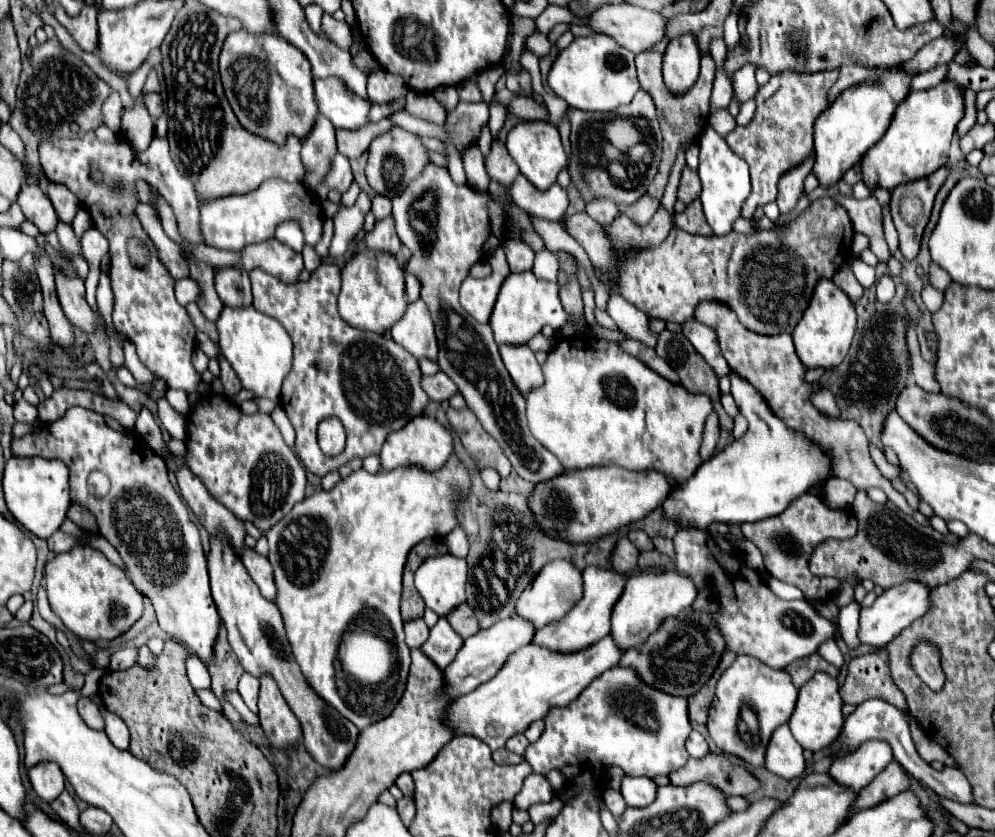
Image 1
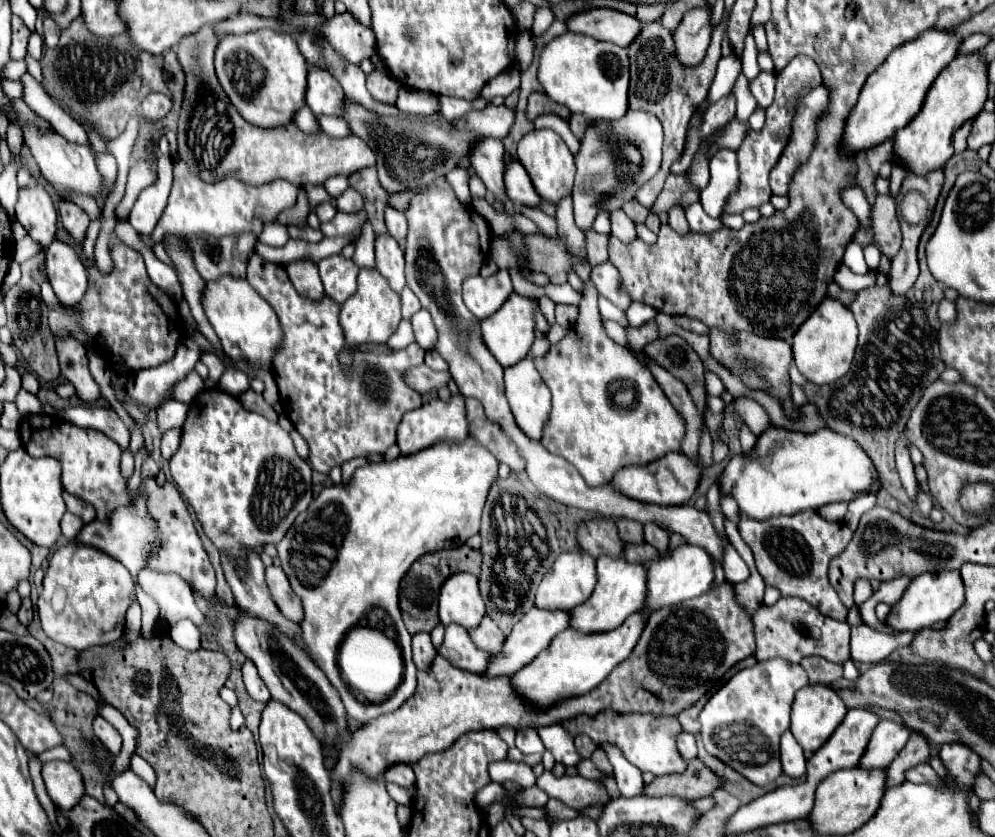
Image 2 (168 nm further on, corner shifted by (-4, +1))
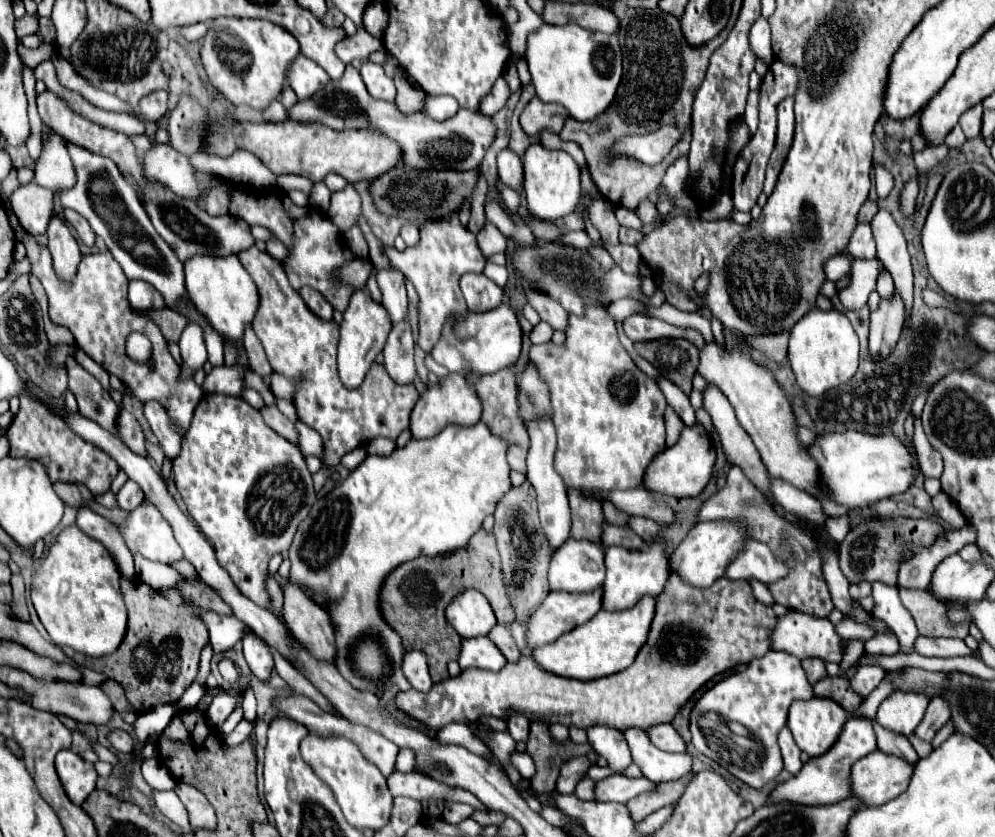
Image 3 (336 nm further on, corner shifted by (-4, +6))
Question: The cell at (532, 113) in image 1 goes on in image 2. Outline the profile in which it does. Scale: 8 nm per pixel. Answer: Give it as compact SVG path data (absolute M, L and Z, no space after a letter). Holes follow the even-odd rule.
M344 97L344 105L342 105L342 119L348 123L350 127L350 121L352 117L356 117L356 133L352 131L352 135L358 135L360 139L364 139L364 143L368 143L368 147L374 151L378 163L376 163L376 169L378 169L378 177L380 177L380 183L382 187L388 191L388 193L400 193L400 191L410 191L410 189L418 189L418 187L426 187L430 185L436 177L440 175L446 175L450 169L456 169L458 163L462 159L466 159L470 155L470 149L484 141L484 139L504 139L514 123L514 109L508 109L506 105L488 105L486 109L482 111L468 111L466 115L458 117L452 121L452 129L446 131L434 123L416 123L416 121L408 121L408 119L402 119L402 117L392 117L392 115L380 115L380 113L374 113L370 109L364 109L362 105L358 103L352 103L352 99Z

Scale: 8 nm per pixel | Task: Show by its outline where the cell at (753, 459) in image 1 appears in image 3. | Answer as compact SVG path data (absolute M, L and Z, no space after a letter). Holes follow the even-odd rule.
M848 430L844 434L818 434L814 444L808 446L808 454L820 462L820 474L824 474L824 490L836 498L842 506L864 508L882 498L904 492L914 480L914 456L900 440L890 434L870 436Z

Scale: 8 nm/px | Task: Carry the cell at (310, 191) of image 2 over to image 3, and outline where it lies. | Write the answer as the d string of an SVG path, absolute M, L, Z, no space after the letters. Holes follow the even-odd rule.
M286 174L286 176L278 176L278 186L282 190L302 190L306 196L310 196L312 188L314 188L314 182L306 176L300 176L300 174Z

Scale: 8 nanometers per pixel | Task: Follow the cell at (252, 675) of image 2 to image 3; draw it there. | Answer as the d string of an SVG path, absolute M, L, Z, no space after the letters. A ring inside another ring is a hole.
M244 638L244 652L246 652L246 662L252 670L252 674L260 680L266 682L274 670L274 660L268 648L260 642L260 638Z

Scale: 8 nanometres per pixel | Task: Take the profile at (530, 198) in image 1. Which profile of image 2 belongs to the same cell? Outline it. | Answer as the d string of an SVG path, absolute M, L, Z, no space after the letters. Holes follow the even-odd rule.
M516 159L506 165L506 169L504 169L504 183L506 183L508 197L514 203L528 205L528 207L536 207L540 203L532 183L530 183L528 173L524 171L524 167Z

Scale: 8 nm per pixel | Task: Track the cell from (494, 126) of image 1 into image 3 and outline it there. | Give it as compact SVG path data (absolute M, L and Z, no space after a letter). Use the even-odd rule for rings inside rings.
M486 222L484 228L478 232L478 246L480 246L482 254L486 258L490 258L490 256L494 256L498 252L506 252L508 240L492 222Z

